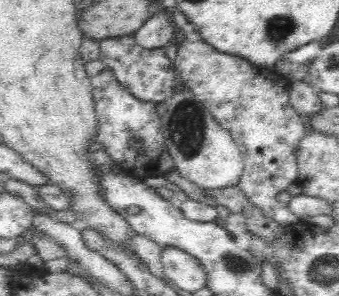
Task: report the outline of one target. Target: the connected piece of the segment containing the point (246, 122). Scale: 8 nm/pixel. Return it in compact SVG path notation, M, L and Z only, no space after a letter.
M186 39L178 44L177 56L173 64L177 80L185 82L195 98L214 116L222 128L226 128L230 132L234 143L237 143L241 149L243 172L237 186L246 194L250 204L258 207L266 218L278 223L283 228L300 221L288 211L286 203L276 200L276 195L280 191L286 191L296 181L298 143L308 131L300 119L300 114L288 104L289 84L282 85L276 81L276 85L274 85L272 81L263 77L261 66L255 66L238 56L216 51L210 44L202 40L190 42Z

